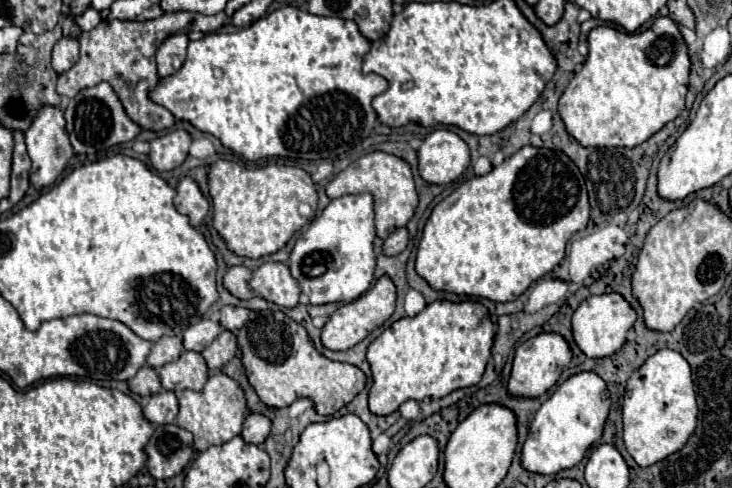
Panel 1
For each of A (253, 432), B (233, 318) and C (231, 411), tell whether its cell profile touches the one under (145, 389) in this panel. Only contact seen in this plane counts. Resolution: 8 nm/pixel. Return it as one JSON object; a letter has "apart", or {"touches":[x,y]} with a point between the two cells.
{"A":"apart","B":"apart","C":"apart"}

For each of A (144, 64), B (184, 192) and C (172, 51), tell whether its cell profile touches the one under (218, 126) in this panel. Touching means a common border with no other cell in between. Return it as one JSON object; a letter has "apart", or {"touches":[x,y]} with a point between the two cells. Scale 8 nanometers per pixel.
{"A":{"touches":[160,104]},"B":"apart","C":{"touches":[181,65]}}

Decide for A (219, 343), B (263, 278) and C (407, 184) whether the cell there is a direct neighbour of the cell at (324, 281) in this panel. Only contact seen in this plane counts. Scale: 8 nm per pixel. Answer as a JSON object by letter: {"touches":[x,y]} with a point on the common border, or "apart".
{"A":"apart","B":{"touches":[294,279]},"C":{"touches":[372,205]}}

